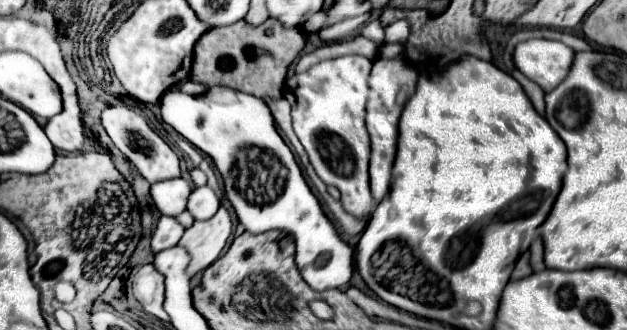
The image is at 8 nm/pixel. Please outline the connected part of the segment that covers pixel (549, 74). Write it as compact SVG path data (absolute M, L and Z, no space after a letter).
M542 38L524 40L514 50L516 68L544 92L554 90L564 80L572 66L572 58L574 52L566 44Z

